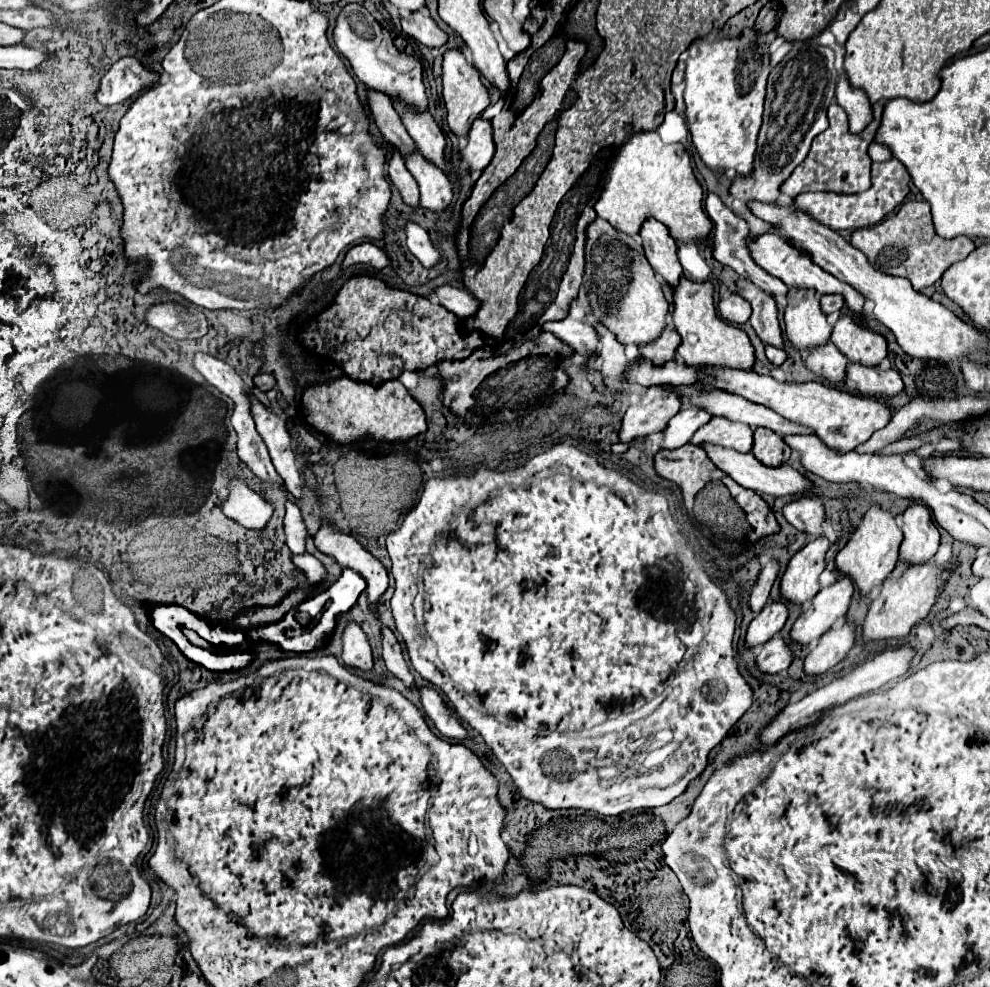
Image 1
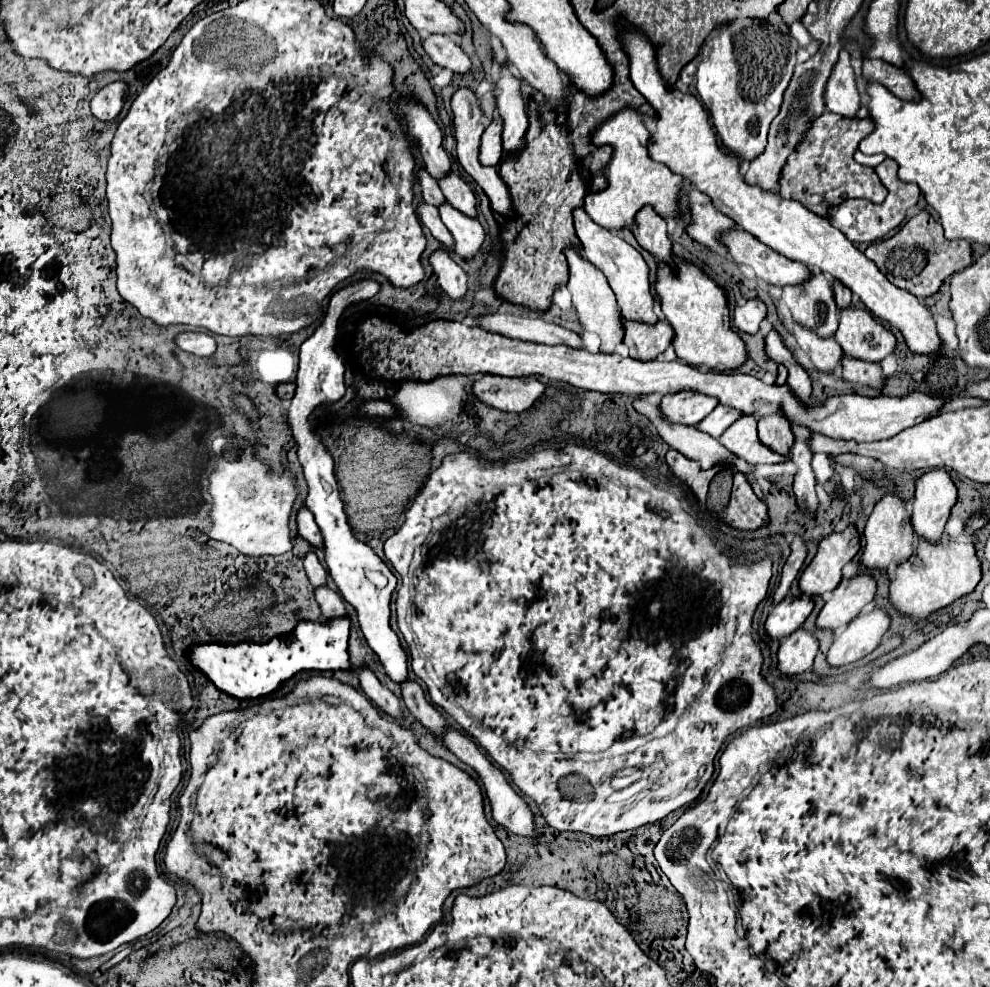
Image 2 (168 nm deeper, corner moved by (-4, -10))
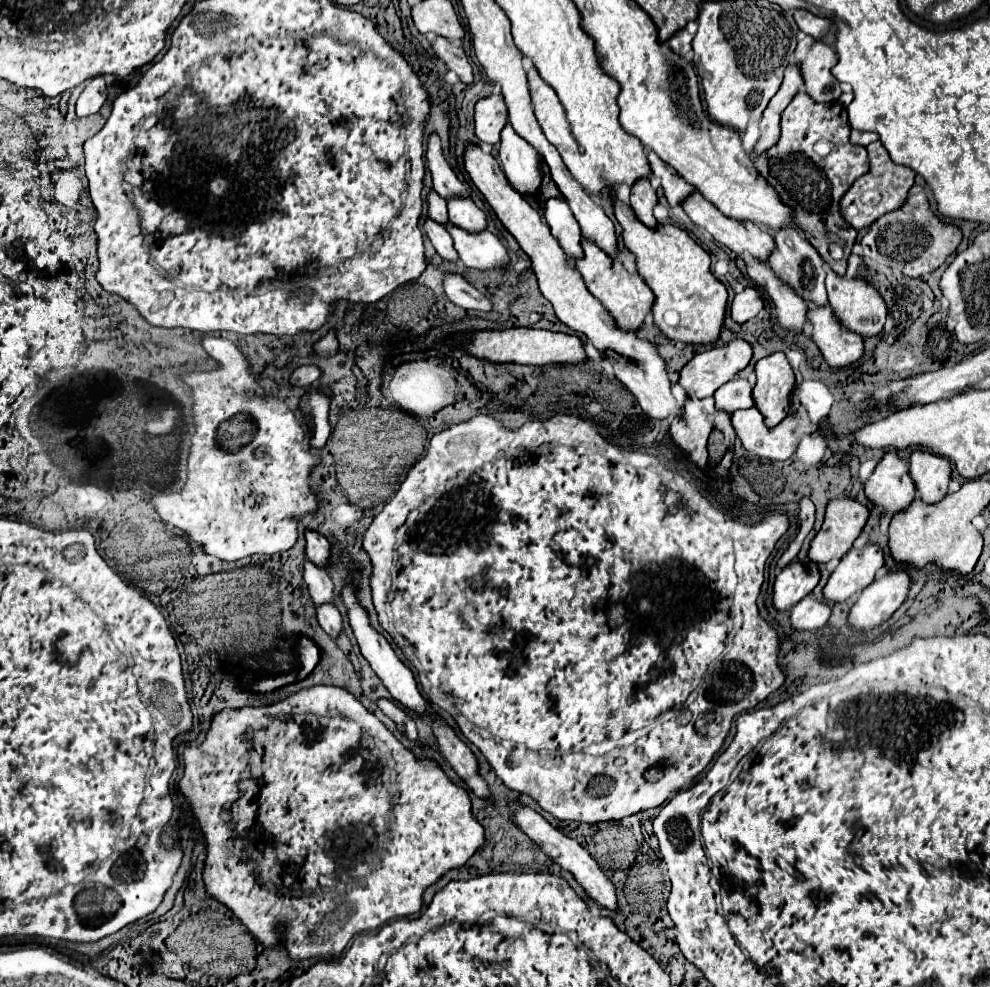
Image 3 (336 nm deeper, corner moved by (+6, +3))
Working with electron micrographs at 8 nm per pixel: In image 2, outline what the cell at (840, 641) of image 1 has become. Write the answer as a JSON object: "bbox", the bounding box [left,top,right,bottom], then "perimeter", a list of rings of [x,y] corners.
{"bbox":[827,607,891,667],"perimeter":[[[879,607],[857,615],[847,625],[847,629],[843,629],[837,635],[835,643],[827,653],[827,661],[833,667],[841,667],[857,659],[863,659],[865,655],[879,647],[881,637],[887,633],[889,625],[891,625],[889,615],[885,613],[885,609]]]}

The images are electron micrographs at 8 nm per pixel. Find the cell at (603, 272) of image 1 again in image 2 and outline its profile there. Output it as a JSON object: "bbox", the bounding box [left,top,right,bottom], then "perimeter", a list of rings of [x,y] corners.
{"bbox":[573,207,657,323],"perimeter":[[[581,207],[575,209],[573,219],[575,219],[577,237],[583,245],[583,255],[605,273],[609,287],[613,289],[613,293],[617,297],[617,305],[619,305],[621,315],[625,319],[633,319],[633,321],[657,323],[657,315],[653,313],[653,293],[651,293],[651,285],[649,285],[649,267],[647,267],[645,259],[641,257],[641,253],[637,249],[633,249],[627,241],[623,241],[619,235],[615,235],[613,231],[603,229],[595,221],[591,221],[591,217],[587,217],[587,213]]]}

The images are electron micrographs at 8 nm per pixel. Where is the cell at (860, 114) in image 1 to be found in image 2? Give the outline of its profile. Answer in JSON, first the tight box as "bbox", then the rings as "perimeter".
{"bbox":[825,49,861,117],"perimeter":[[[845,49],[839,53],[839,61],[835,63],[833,73],[825,85],[825,105],[831,113],[843,117],[855,117],[861,105],[861,95],[855,85],[855,73]]]}

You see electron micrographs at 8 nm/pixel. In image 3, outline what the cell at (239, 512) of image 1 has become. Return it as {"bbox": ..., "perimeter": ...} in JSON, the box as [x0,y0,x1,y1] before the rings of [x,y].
{"bbox":[153,336,319,562],"perimeter":[[[203,336],[201,346],[219,362],[219,370],[183,376],[185,384],[191,386],[195,398],[193,418],[182,420],[189,420],[189,424],[194,424],[195,427],[187,434],[184,426],[183,438],[185,444],[189,444],[187,484],[181,494],[167,494],[165,487],[165,492],[153,496],[153,506],[165,522],[187,532],[191,540],[199,542],[207,554],[221,560],[235,562],[253,554],[271,556],[285,552],[297,540],[299,518],[317,508],[317,502],[307,484],[307,476],[319,458],[313,456],[305,444],[307,428],[303,428],[303,422],[287,408],[285,402],[263,396],[263,390],[255,382],[255,376],[249,372],[245,356],[231,340]]]}

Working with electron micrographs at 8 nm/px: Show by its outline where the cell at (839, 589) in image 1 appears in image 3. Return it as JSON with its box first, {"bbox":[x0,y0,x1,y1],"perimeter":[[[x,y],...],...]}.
{"bbox":[823,544,883,604],"perimeter":[[[867,544],[863,550],[851,548],[839,562],[839,566],[831,572],[823,598],[829,604],[845,602],[853,598],[859,590],[869,586],[875,578],[875,572],[883,566],[883,552],[875,544]]]}

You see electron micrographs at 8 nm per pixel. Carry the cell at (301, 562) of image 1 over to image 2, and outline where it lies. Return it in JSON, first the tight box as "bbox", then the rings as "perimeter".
{"bbox":[315,587,345,619],"perimeter":[[[317,587],[315,589],[315,599],[321,607],[323,619],[337,619],[337,617],[345,617],[345,605],[343,599],[339,597],[339,593],[327,589],[327,587]]]}

